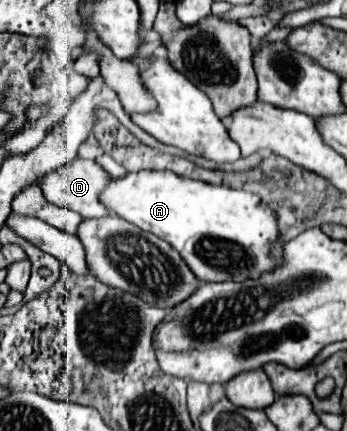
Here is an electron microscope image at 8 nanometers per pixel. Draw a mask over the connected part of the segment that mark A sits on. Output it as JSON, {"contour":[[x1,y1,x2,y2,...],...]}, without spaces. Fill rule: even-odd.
{"contour":[[142,170,124,176,122,180,112,180,102,194,102,202,120,218,136,224,138,228,152,232,166,240,180,256,190,264,190,270,198,276,200,282,244,282,258,280,264,272,276,270,282,266,282,248,284,240,280,238,278,214,256,194,246,190,228,188,222,184,208,184,202,180,182,178,170,170,154,172]]}

